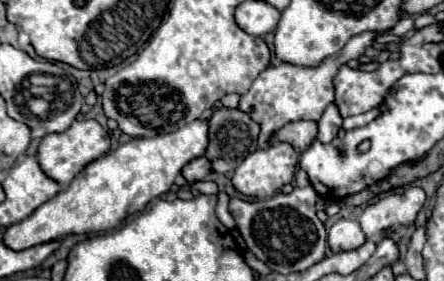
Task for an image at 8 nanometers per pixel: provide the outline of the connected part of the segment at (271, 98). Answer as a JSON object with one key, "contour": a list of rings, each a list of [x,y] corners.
{"contour":[[[363,32],[359,36],[353,36],[345,44],[345,48],[341,52],[337,52],[337,56],[325,58],[319,66],[313,66],[313,68],[293,66],[293,64],[283,62],[281,66],[275,66],[275,68],[271,66],[267,70],[263,70],[257,76],[257,80],[253,82],[253,86],[249,88],[249,92],[243,94],[241,102],[239,102],[239,110],[249,112],[251,118],[261,126],[259,146],[263,150],[269,148],[271,132],[283,128],[289,122],[295,122],[295,120],[319,120],[323,110],[333,102],[333,78],[335,78],[339,66],[343,66],[351,58],[363,56],[365,48],[369,48],[377,36],[379,36],[377,32]]]}

